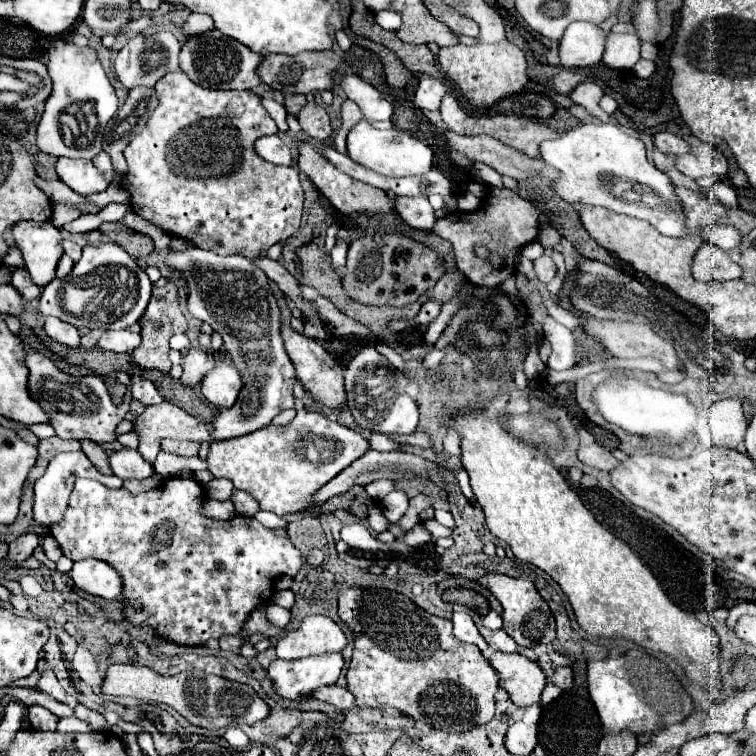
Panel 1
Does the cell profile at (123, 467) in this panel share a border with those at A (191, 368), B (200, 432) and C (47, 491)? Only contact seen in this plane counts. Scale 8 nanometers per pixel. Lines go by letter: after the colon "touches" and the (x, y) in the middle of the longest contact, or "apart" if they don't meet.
A: apart
B: touches (143, 457)
C: touches (117, 476)

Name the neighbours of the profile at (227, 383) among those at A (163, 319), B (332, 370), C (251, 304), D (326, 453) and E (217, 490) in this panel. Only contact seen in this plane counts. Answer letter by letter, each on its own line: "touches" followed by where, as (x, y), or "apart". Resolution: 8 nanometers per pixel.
A: apart
B: apart
C: touches (236, 398)
D: apart
E: apart

